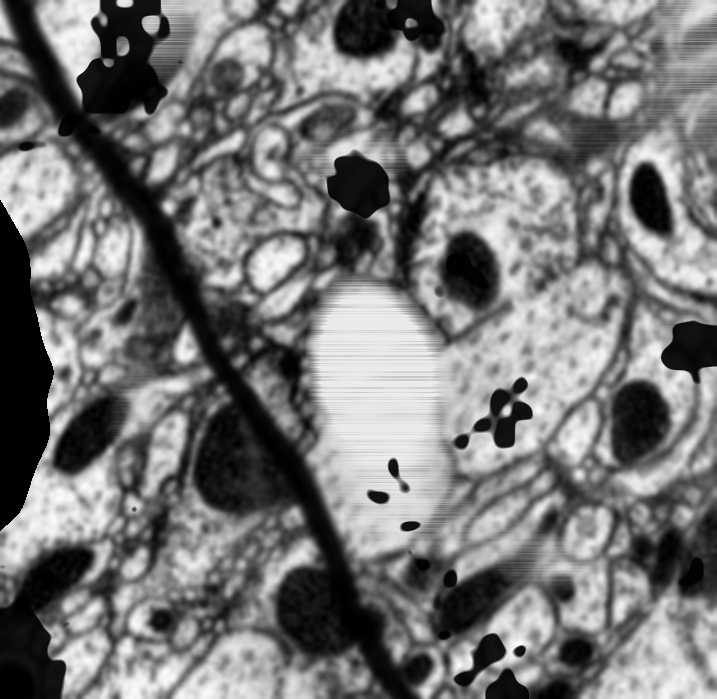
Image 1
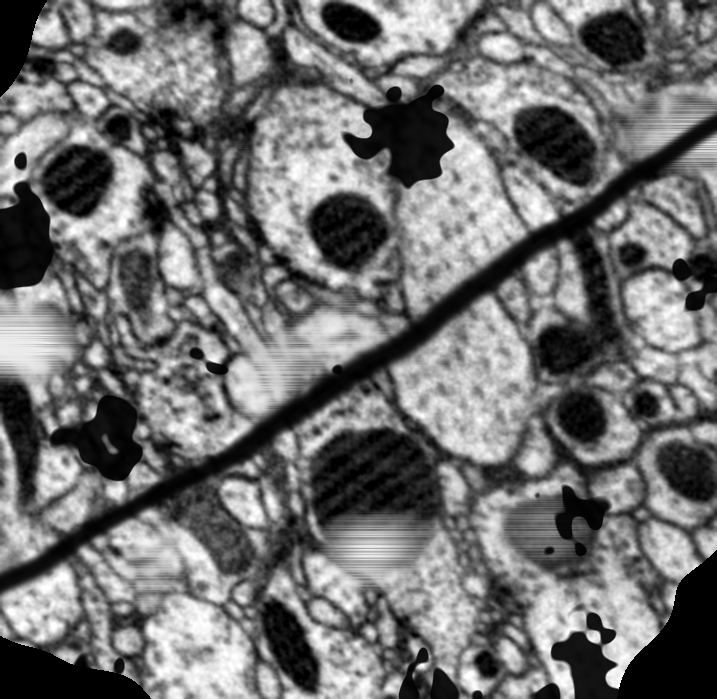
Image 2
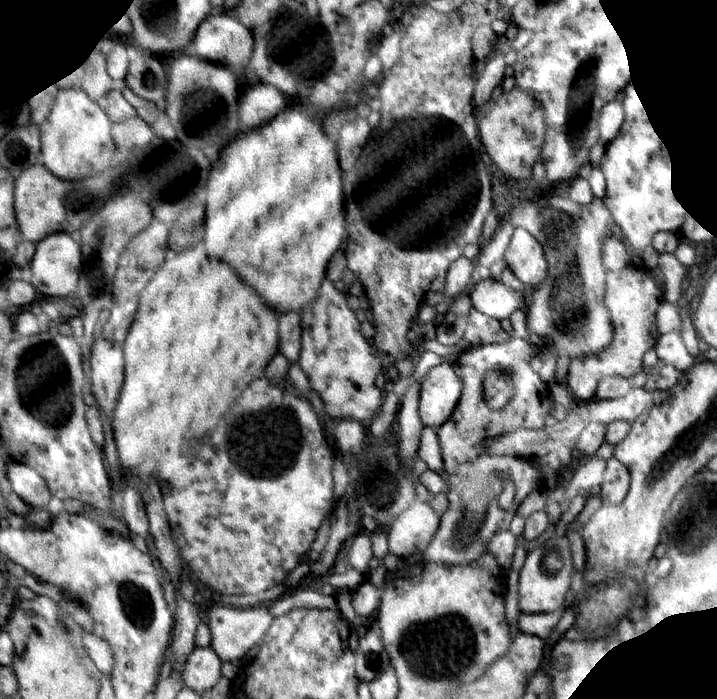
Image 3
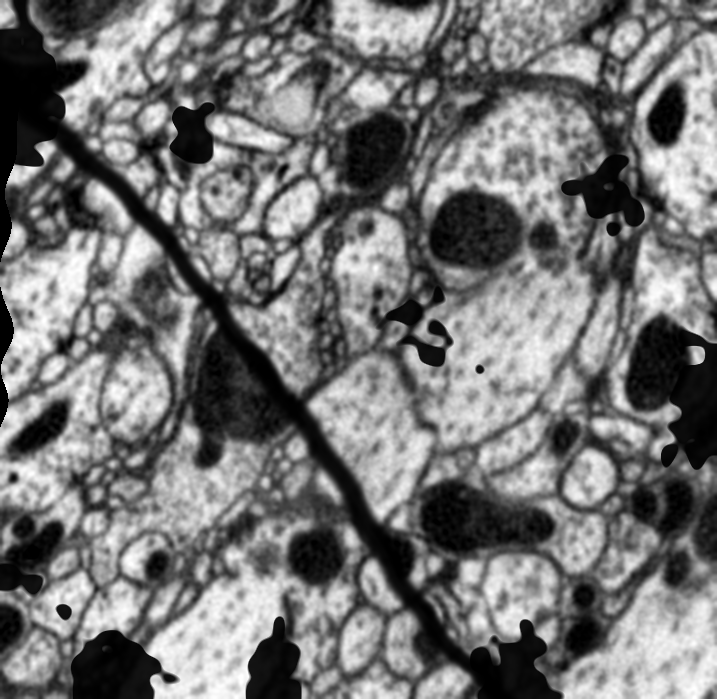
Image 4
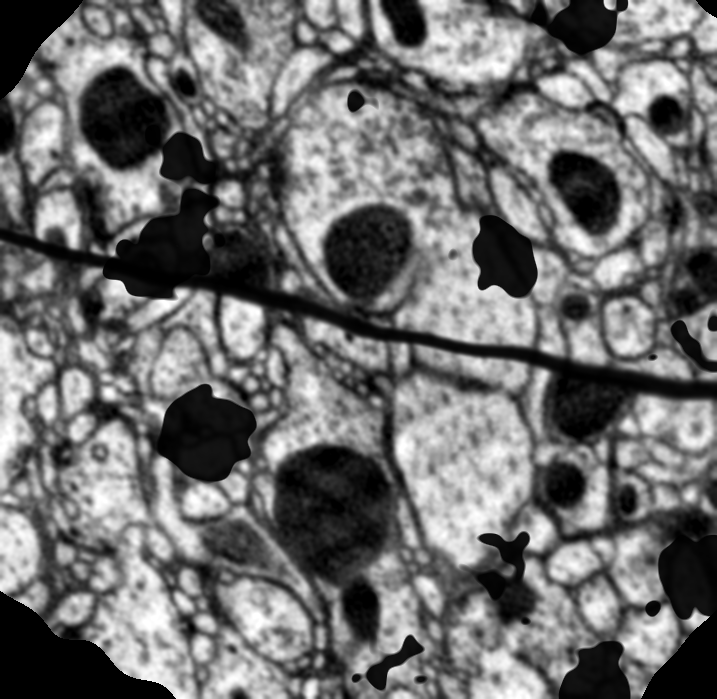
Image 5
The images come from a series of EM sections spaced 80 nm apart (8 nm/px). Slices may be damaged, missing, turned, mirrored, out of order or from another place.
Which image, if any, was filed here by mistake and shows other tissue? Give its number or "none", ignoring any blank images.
none

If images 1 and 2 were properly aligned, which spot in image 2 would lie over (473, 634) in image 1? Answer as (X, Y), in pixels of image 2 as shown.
(636, 342)

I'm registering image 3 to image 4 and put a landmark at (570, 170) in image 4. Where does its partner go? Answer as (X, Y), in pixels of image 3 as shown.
(200, 528)

